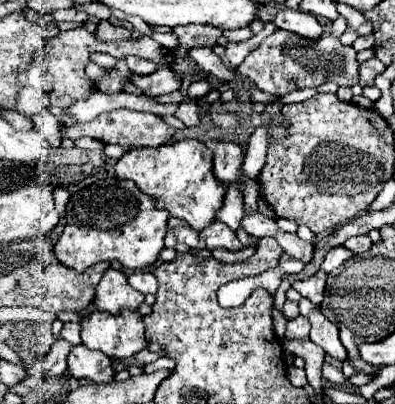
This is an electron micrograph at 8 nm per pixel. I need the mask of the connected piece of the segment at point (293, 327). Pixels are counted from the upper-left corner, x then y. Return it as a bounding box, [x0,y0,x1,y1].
[286,315,310,339]

